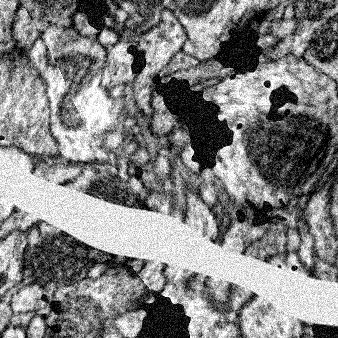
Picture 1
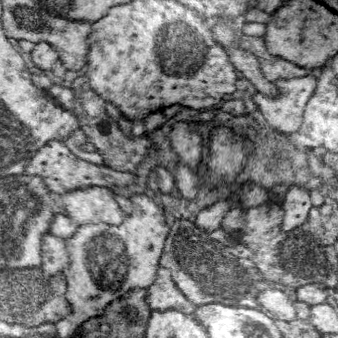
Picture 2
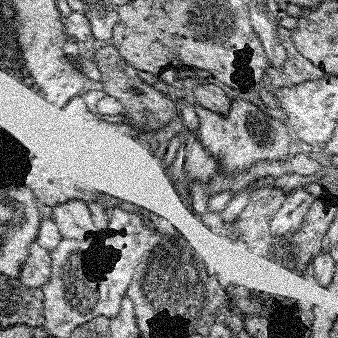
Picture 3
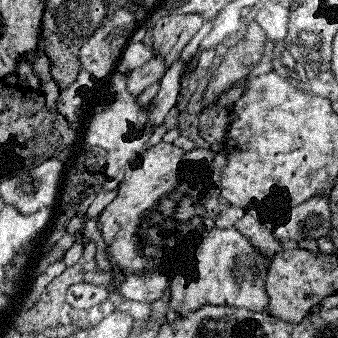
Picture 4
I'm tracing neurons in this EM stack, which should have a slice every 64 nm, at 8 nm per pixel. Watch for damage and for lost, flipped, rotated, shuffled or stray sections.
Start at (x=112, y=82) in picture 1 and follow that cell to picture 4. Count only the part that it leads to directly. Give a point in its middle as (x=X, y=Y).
(x=141, y=78)

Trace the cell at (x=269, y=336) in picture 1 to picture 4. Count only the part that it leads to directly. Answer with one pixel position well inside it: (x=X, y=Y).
(x=297, y=280)

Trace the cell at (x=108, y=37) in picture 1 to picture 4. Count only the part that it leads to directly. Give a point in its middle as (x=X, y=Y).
(x=135, y=55)

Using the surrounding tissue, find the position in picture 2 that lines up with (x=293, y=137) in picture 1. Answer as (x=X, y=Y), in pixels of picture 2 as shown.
(x=173, y=50)

